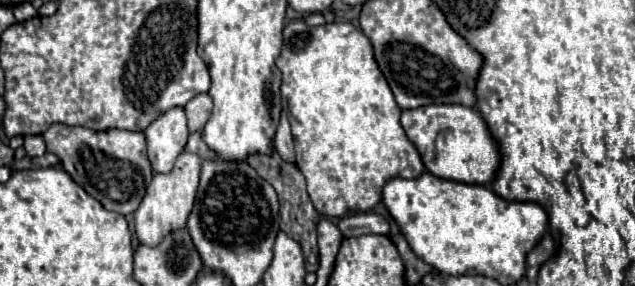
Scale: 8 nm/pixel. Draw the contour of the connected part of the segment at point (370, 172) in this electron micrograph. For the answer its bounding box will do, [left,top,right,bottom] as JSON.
[276,20,424,218]

